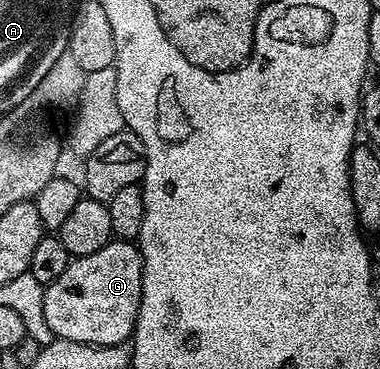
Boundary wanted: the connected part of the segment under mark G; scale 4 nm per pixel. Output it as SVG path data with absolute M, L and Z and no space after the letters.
M112 240L105 248L89 252L89 256L72 258L71 263L44 289L45 320L53 328L56 338L83 342L86 346L122 346L134 335L137 312L141 308L141 276L143 257L135 242Z

